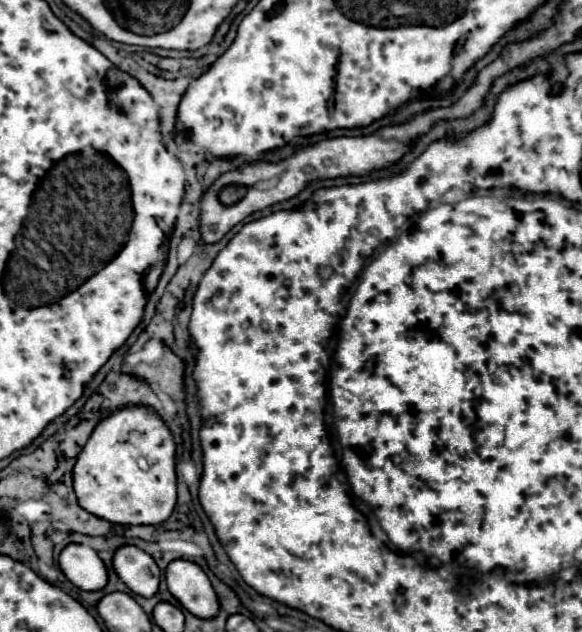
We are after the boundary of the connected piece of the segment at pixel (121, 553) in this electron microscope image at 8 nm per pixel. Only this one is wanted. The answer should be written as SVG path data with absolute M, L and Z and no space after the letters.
M122 545L116 549L112 565L132 593L152 597L158 591L160 569L144 549L136 545Z

